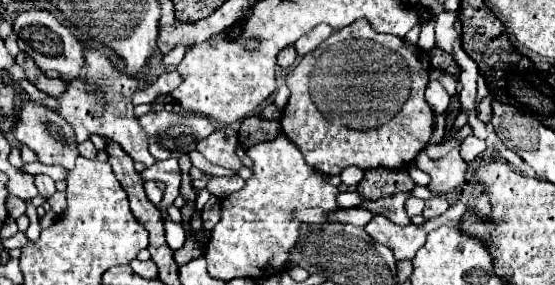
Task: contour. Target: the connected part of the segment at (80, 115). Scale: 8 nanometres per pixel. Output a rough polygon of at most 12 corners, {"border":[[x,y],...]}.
{"border":[[102,49],[58,99],[76,143],[96,133],[152,167],[138,81]]}

